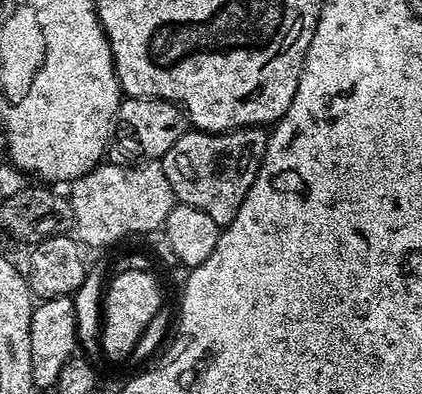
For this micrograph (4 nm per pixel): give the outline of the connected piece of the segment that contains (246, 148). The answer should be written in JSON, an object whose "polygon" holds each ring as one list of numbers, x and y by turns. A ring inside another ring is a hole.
{"polygon":[[260,126,234,128,231,132,185,132,162,157,166,182,170,182,173,197,181,204,202,210,202,214,210,214,216,224,226,226,234,214,238,214,238,206,242,206,258,174,268,138,269,133]]}

